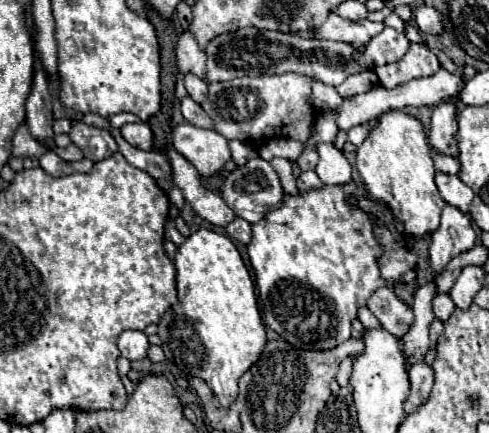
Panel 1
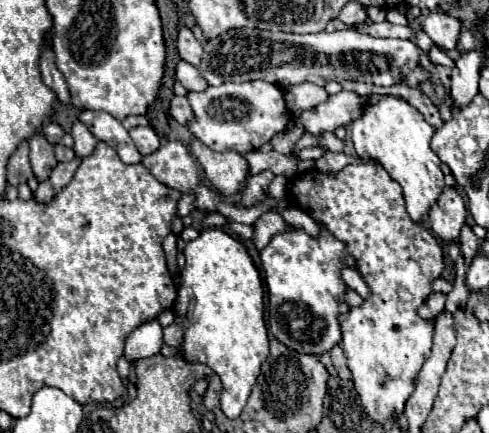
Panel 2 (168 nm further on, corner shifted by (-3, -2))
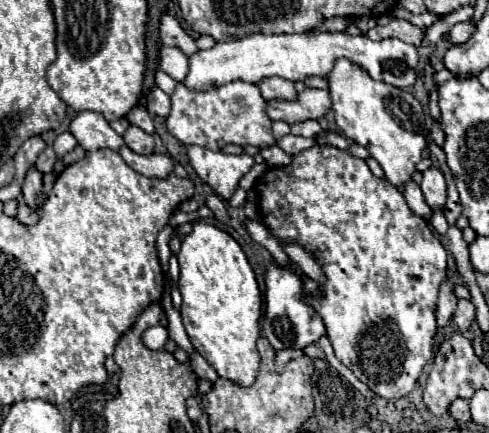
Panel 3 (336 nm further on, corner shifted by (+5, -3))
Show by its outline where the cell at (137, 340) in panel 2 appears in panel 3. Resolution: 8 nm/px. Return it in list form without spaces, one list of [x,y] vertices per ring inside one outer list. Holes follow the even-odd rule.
[[[156,325],[156,327],[148,327],[144,333],[142,333],[142,345],[152,349],[152,351],[158,351],[164,347],[168,339],[168,329],[162,327],[162,325]]]

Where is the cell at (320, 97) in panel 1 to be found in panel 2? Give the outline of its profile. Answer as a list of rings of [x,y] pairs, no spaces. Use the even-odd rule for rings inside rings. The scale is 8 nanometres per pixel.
[[[312,82],[308,84],[294,84],[292,88],[284,88],[284,102],[292,116],[298,116],[304,110],[312,110],[324,100],[328,100],[328,92],[322,86],[316,86]]]

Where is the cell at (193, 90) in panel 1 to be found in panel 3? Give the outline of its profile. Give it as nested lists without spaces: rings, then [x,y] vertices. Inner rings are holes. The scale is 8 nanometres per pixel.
[[[164,47],[160,49],[160,69],[168,73],[174,81],[182,83],[188,77],[188,57],[176,49],[176,47]]]

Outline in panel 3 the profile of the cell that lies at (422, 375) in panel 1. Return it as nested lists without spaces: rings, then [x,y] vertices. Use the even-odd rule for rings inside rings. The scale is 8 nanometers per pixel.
[[[448,275],[446,281],[440,285],[440,295],[438,295],[438,305],[436,305],[436,323],[438,323],[438,329],[446,327],[450,323],[454,311],[456,311],[456,301],[458,299],[454,297],[452,287],[454,287],[454,283],[452,283],[452,279]]]

